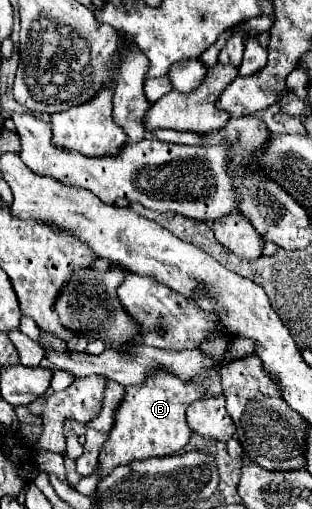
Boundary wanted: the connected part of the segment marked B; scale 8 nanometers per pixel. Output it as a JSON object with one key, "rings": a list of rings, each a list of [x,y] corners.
{"rings":[[[155,372],[141,386],[131,386],[125,390],[127,394],[115,412],[113,430],[99,458],[99,464],[103,466],[101,476],[109,474],[111,468],[129,464],[133,460],[147,460],[161,454],[173,454],[173,450],[181,450],[191,438],[185,410],[191,402],[203,396],[201,384],[183,382],[169,372]]]}

